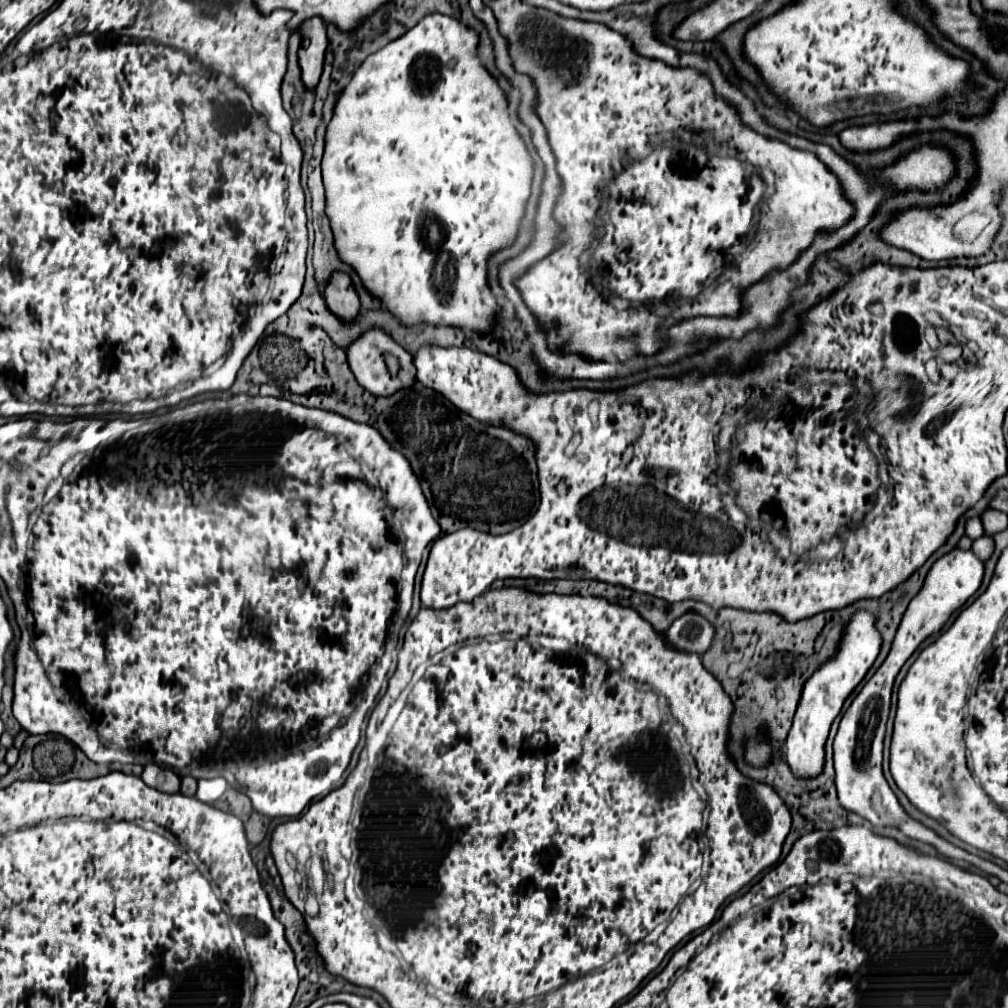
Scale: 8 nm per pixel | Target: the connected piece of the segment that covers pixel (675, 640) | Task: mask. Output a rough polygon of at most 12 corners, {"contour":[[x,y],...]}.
{"contour":[[680,616],[666,632],[676,648],[702,654],[714,628],[702,616]]}

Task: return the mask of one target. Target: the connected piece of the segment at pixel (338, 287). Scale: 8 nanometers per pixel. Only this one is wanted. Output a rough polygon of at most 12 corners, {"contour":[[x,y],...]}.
{"contour":[[348,274],[330,278],[324,296],[342,322],[358,318],[360,302]]}

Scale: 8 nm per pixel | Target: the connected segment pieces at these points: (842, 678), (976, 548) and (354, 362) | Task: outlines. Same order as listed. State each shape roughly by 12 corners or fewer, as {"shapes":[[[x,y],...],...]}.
{"shapes":[[[868,612],[806,682],[784,744],[796,778],[822,774],[824,744],[880,652]],[[983,535],[971,549],[982,562],[994,552],[992,537]],[[382,330],[348,348],[358,384],[392,396],[416,382],[412,356]]]}

